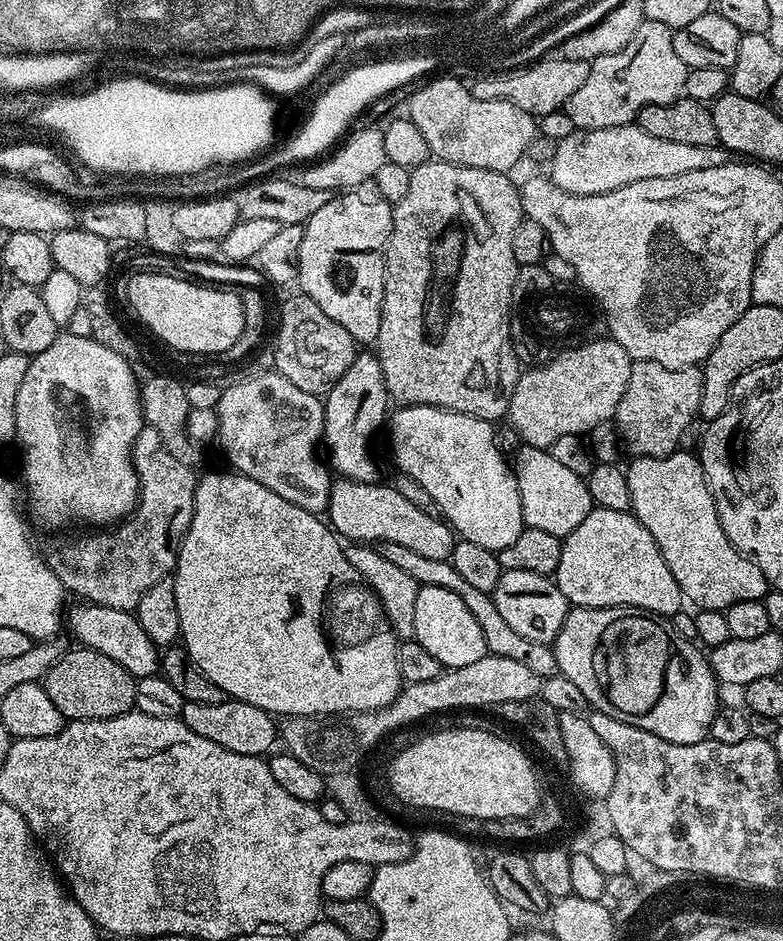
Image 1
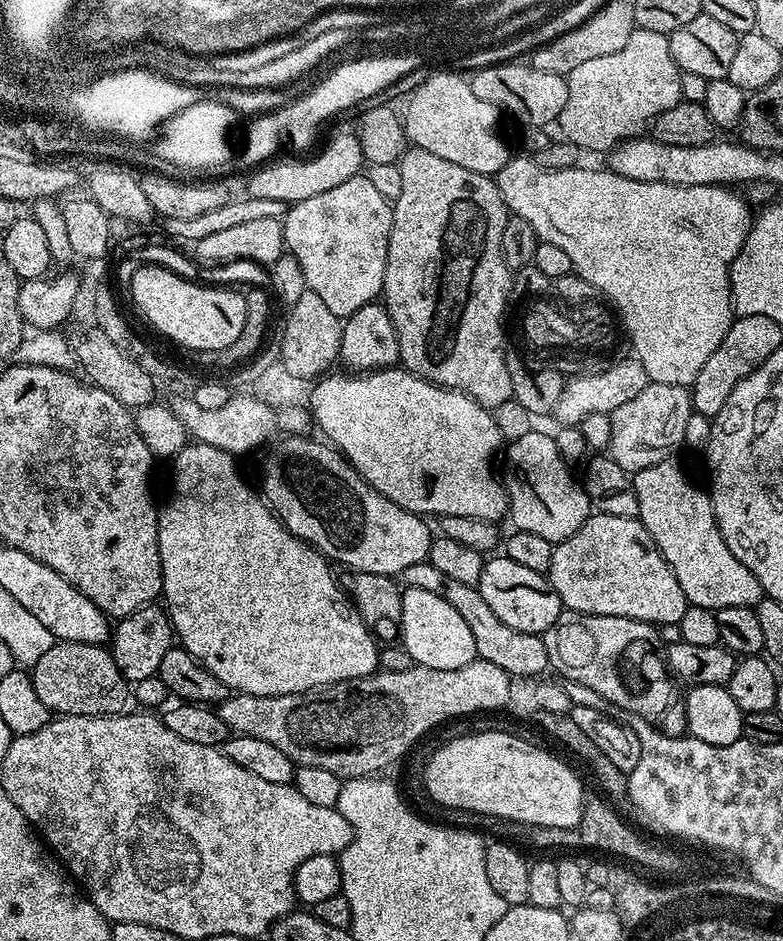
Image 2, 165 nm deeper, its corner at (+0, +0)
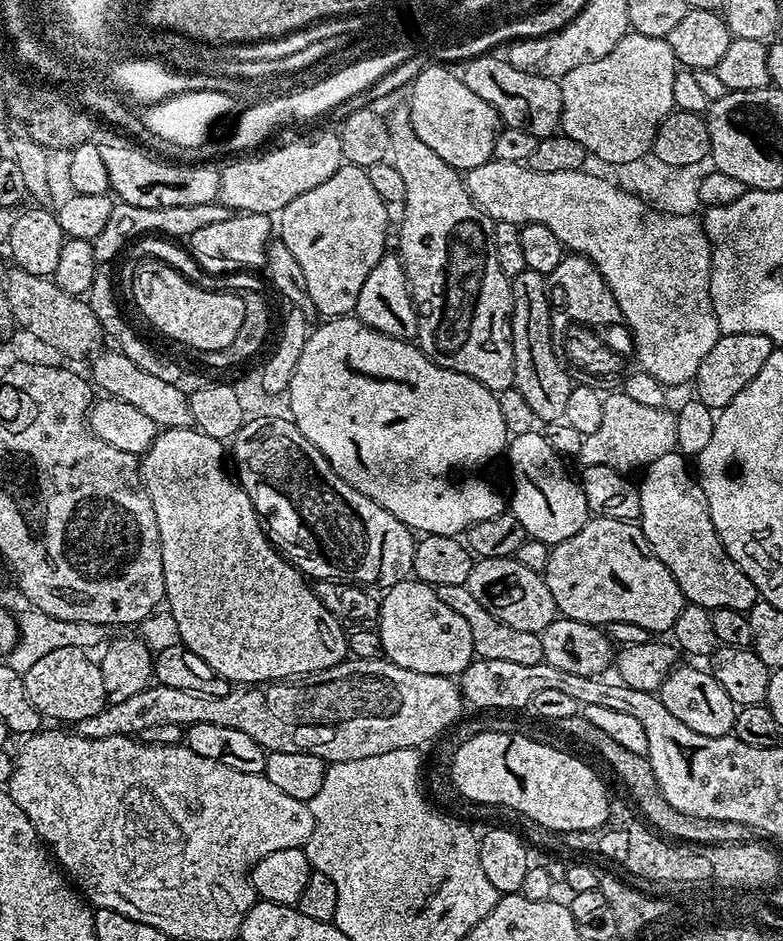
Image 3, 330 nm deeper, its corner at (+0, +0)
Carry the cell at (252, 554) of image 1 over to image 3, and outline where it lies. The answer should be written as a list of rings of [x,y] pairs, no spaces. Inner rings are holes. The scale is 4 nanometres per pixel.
[[[166,428],[157,431],[154,442],[149,446],[142,460],[142,480],[152,498],[154,514],[158,518],[158,534],[162,542],[162,574],[164,575],[164,598],[167,611],[176,623],[176,634],[179,643],[186,645],[198,658],[210,662],[222,678],[226,678],[236,686],[259,686],[277,680],[286,680],[298,676],[309,676],[311,672],[321,672],[334,667],[349,655],[348,636],[340,629],[341,621],[324,607],[316,596],[313,585],[309,583],[303,572],[285,560],[272,543],[260,515],[254,510],[250,498],[239,483],[224,469],[226,464],[226,448],[221,441],[208,436],[200,428]]]

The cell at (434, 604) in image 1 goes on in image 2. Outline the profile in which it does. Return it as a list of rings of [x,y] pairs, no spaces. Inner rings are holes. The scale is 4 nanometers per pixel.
[[[403,589],[400,630],[403,646],[417,665],[454,670],[477,659],[474,634],[470,634],[470,626],[462,622],[462,614],[458,614],[450,602],[438,598],[438,594],[430,594],[430,590]]]

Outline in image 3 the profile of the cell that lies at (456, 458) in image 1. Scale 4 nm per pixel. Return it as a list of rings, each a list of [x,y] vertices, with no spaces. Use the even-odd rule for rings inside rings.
[[[355,315],[328,318],[323,323],[321,328],[313,327],[308,333],[305,349],[302,350],[302,356],[289,382],[286,399],[288,398],[288,408],[292,411],[291,419],[298,426],[298,430],[302,430],[302,434],[310,442],[314,442],[314,446],[318,446],[318,450],[330,462],[338,478],[354,486],[354,490],[366,494],[366,498],[378,502],[378,506],[390,510],[390,514],[394,514],[394,518],[401,520],[407,528],[430,536],[459,537],[467,532],[470,526],[494,518],[498,513],[505,511],[505,497],[503,500],[496,493],[495,486],[484,477],[484,467],[487,466],[488,459],[499,448],[501,451],[510,439],[506,430],[506,422],[502,422],[502,410],[498,410],[497,393],[491,392],[489,388],[482,386],[482,382],[466,374],[458,374],[454,370],[446,370],[438,366],[427,354],[420,351],[415,343],[390,338],[386,334],[367,328],[362,321],[356,319]]]

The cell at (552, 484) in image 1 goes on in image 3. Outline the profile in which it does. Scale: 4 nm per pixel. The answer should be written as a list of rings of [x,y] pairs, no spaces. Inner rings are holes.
[[[537,430],[530,434],[518,434],[511,437],[506,445],[508,460],[512,463],[512,500],[510,496],[510,511],[513,516],[522,522],[522,526],[527,530],[529,537],[534,540],[546,542],[549,546],[561,544],[566,538],[574,538],[578,530],[590,518],[588,507],[586,506],[586,494],[580,488],[579,479],[575,475],[568,473],[565,461],[546,442],[543,431]]]

